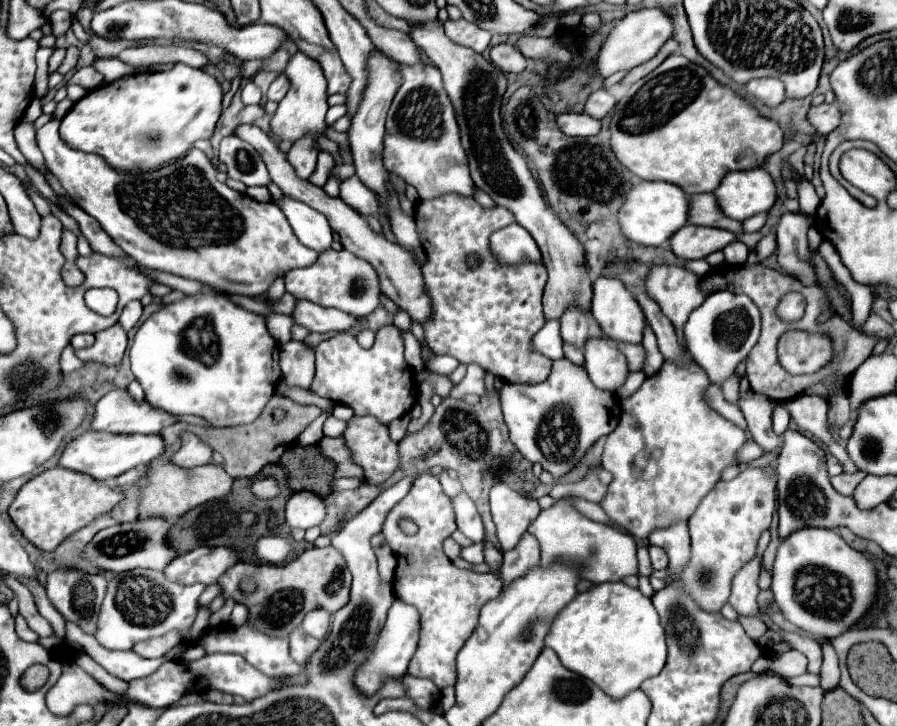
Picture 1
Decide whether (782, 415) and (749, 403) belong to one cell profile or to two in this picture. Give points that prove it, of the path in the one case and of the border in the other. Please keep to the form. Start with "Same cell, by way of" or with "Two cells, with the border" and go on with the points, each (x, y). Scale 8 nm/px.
Two cells, with the border (778, 401), (775, 411), (772, 415), (772, 427), (775, 431), (775, 434), (778, 434), (781, 437)

